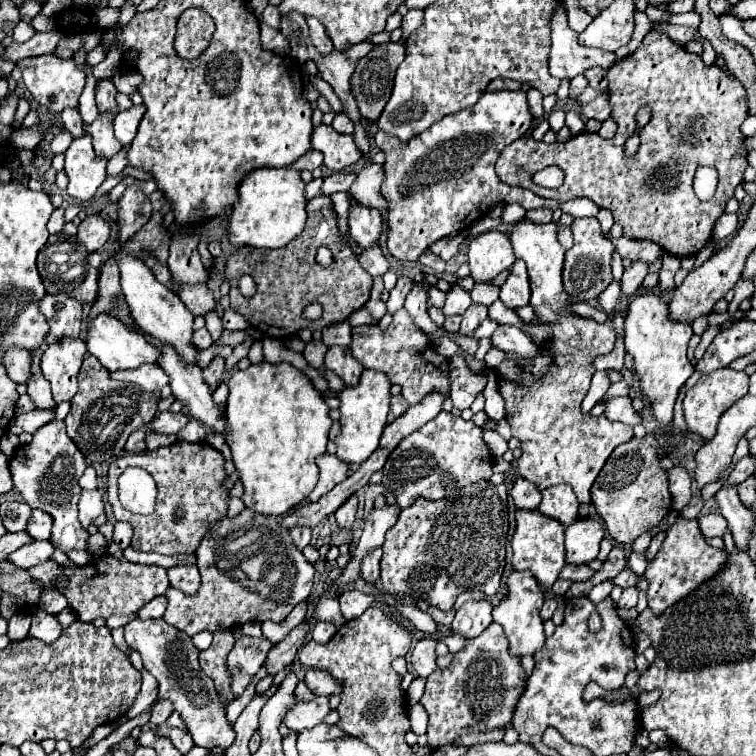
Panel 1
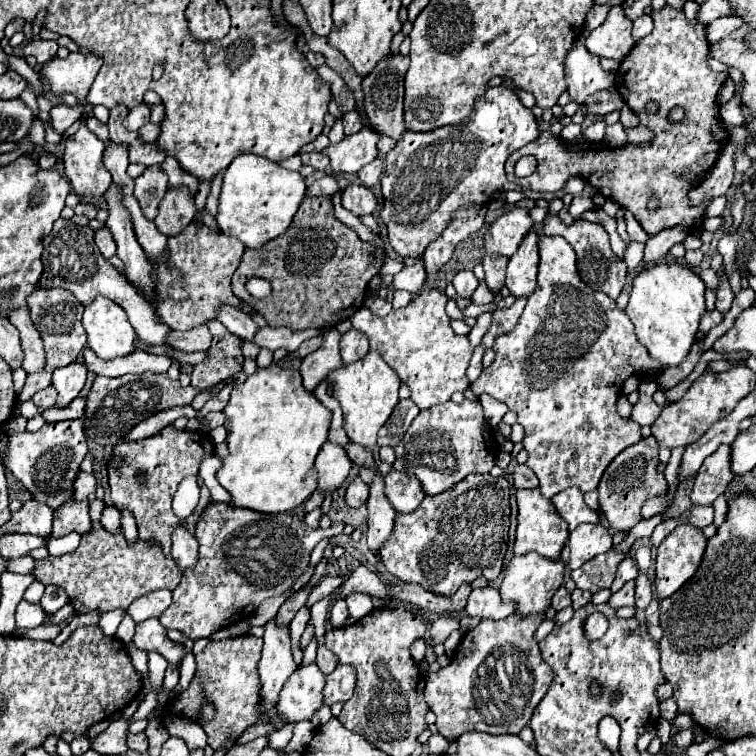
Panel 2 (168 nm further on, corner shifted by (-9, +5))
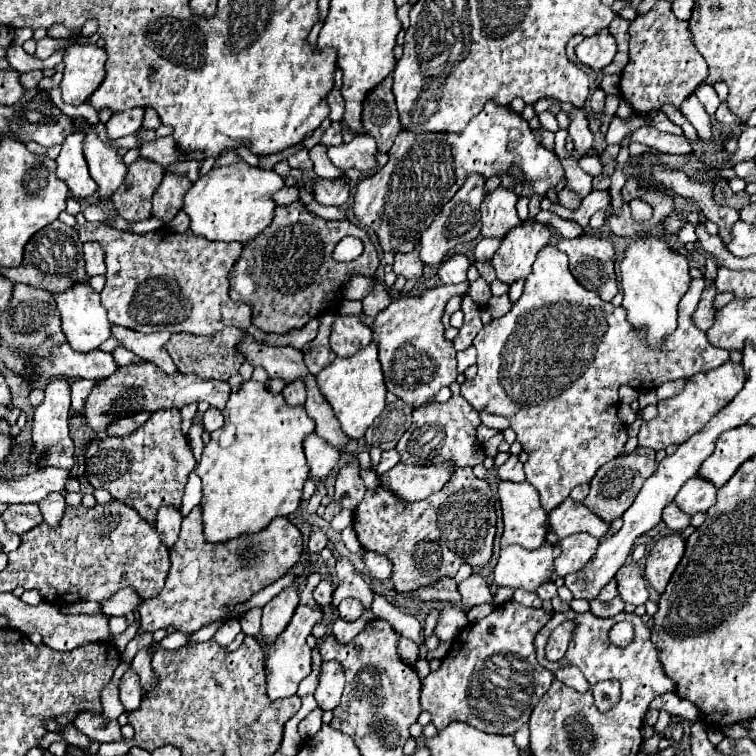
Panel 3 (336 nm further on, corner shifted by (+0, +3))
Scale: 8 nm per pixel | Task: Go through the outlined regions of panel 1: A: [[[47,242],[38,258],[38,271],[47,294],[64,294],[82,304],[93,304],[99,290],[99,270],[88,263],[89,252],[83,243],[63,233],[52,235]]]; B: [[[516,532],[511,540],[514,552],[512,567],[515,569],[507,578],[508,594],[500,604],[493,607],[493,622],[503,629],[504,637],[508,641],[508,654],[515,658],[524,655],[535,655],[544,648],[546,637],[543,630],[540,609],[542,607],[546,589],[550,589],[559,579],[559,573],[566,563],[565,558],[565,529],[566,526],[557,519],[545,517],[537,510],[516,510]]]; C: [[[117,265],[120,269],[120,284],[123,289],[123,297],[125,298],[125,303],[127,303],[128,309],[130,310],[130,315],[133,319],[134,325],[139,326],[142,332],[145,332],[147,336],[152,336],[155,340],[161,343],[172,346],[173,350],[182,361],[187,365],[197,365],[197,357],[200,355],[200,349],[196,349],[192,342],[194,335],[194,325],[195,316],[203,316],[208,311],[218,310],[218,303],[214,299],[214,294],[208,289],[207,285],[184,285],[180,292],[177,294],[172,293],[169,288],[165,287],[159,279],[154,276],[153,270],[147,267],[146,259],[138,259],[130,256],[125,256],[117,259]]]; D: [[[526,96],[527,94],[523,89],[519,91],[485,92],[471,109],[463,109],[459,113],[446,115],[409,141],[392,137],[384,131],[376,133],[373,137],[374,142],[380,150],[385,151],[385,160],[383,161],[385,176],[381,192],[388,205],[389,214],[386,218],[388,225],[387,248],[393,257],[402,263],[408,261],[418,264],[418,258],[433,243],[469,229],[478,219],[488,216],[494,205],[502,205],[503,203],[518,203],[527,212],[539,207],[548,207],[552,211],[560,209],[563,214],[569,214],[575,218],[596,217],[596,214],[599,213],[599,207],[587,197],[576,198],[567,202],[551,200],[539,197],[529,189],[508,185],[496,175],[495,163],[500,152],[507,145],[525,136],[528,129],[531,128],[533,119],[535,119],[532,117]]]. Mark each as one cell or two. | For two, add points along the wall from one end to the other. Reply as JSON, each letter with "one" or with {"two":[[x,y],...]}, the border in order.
{"A":"one","B":{"two":[[515,570],[528,571],[543,590]]},"C":{"two":[[177,293],[177,296],[194,316]]},"D":"one"}

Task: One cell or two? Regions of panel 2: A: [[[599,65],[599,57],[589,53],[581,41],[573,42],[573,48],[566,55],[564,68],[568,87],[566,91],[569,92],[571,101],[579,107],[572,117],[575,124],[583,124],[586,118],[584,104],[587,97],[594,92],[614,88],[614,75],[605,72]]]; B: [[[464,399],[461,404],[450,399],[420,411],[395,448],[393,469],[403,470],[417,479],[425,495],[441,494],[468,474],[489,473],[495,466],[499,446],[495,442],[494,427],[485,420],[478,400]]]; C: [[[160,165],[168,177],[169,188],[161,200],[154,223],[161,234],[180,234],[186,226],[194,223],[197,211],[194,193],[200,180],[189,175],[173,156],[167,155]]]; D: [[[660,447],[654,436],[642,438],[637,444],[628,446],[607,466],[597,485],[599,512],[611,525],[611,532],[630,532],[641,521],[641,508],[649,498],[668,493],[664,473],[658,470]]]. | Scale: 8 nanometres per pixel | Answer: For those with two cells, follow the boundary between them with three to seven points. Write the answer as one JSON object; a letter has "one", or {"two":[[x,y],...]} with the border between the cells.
{"A":"one","B":"one","C":{"two":[[169,188],[184,185],[193,193]]},"D":"one"}

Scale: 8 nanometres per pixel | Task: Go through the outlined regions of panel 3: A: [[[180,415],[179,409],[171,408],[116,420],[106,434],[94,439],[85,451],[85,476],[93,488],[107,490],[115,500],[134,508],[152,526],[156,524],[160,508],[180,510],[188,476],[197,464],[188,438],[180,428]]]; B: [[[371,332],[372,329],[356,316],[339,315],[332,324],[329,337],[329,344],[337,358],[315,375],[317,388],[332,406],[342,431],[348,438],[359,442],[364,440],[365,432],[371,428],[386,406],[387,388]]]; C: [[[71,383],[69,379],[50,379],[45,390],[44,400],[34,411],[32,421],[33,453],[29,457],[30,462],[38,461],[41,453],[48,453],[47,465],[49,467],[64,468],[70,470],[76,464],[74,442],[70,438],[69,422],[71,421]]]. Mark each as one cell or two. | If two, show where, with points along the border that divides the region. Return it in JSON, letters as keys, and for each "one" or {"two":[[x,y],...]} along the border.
{"A":{"two":[[151,413],[145,422],[126,435],[106,434]]},"B":{"two":[[371,341],[347,357],[337,357]]},"C":"one"}

